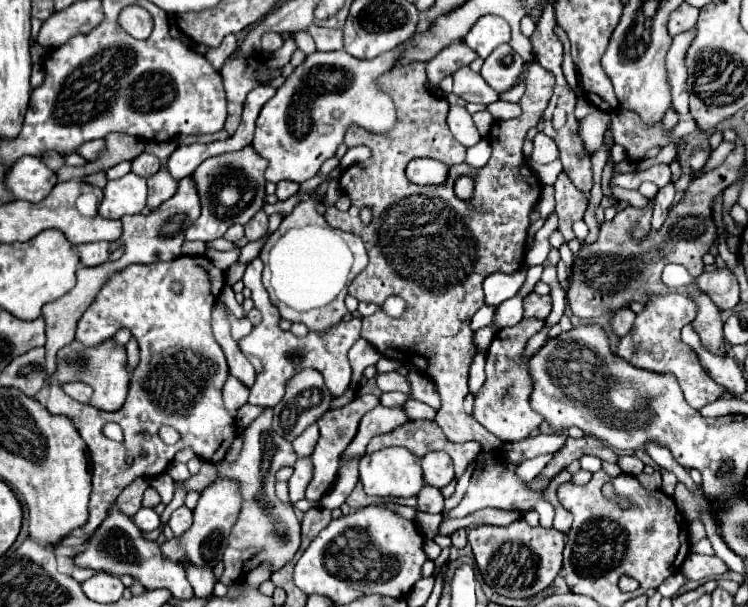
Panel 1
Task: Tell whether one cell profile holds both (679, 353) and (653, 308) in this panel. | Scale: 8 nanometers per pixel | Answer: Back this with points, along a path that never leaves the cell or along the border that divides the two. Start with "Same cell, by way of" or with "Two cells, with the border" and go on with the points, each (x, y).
Same cell, by way of (659, 336)

